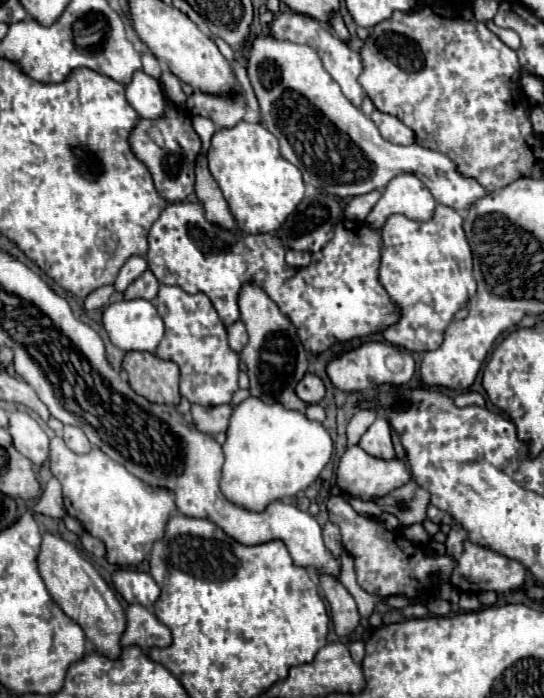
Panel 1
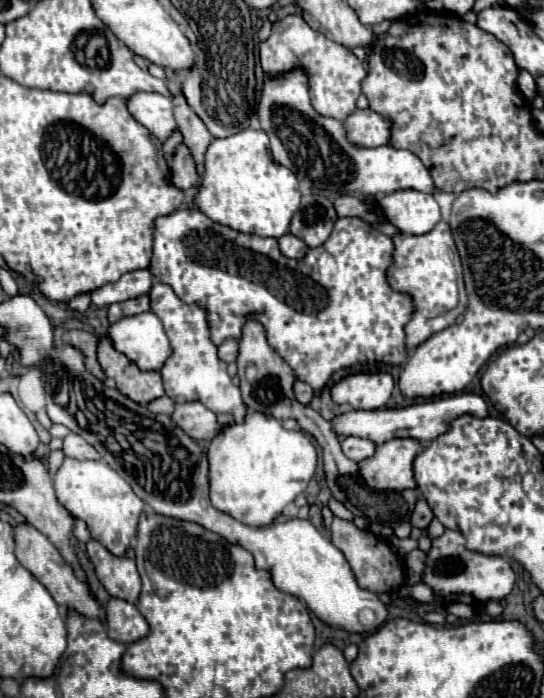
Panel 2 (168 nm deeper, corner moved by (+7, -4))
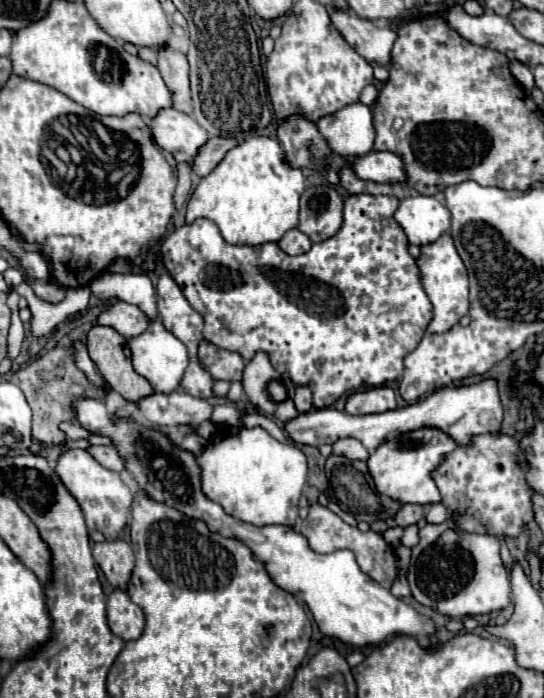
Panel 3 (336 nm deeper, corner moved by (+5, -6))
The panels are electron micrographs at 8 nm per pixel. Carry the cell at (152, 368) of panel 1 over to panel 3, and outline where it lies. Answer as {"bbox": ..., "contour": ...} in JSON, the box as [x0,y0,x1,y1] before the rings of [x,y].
{"bbox":[87,326,155,402],"contour":[[[93,326],[89,330],[89,334],[87,334],[87,352],[89,352],[91,360],[95,362],[95,366],[99,368],[101,376],[105,378],[105,382],[115,392],[119,392],[125,400],[139,402],[141,398],[147,398],[147,396],[155,394],[155,388],[151,386],[151,382],[145,380],[143,376],[139,376],[133,370],[133,366],[131,366],[131,352],[129,352],[127,340],[121,334],[117,334],[113,328],[109,328],[109,326]]]}

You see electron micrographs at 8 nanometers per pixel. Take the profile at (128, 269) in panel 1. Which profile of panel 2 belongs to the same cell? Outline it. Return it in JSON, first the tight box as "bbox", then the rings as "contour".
{"bbox":[91,270,153,308],"contour":[[[135,270],[123,274],[117,282],[105,284],[91,292],[91,302],[99,308],[111,306],[115,302],[123,302],[129,298],[139,298],[149,294],[153,284],[153,274],[149,270]]]}

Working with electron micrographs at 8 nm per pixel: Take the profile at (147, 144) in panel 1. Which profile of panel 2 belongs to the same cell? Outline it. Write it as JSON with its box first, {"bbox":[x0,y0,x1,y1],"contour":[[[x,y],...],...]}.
{"bbox":[169,144,199,190],"contour":[[[183,144],[179,146],[177,154],[173,158],[169,158],[169,166],[173,168],[173,176],[171,176],[171,182],[181,188],[181,190],[187,190],[191,186],[197,186],[199,182],[199,174],[197,174],[197,164],[191,156],[191,150]]]}

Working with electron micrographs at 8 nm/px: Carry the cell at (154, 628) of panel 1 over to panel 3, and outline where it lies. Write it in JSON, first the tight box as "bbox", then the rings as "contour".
{"bbox":[107,590,145,642],"contour":[[[113,590],[107,598],[107,624],[111,632],[125,642],[137,640],[145,628],[143,610],[131,602],[127,592]]]}

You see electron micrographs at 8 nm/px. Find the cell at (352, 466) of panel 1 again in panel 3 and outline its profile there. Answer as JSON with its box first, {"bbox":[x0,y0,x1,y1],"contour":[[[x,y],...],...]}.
{"bbox":[367,428,457,504],"contour":[[[421,428],[383,442],[367,460],[377,492],[391,496],[403,504],[437,504],[441,496],[435,482],[431,480],[431,470],[439,464],[443,454],[451,452],[455,446],[457,444],[447,434],[435,428]]]}

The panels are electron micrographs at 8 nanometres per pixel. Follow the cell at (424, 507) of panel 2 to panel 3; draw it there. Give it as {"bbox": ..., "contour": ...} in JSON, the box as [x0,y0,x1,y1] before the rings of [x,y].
{"bbox":[395,504,425,528],"contour":[[[405,504],[397,516],[395,516],[395,522],[405,528],[405,526],[411,526],[411,524],[417,524],[421,518],[425,518],[425,508],[419,506],[419,504]]]}

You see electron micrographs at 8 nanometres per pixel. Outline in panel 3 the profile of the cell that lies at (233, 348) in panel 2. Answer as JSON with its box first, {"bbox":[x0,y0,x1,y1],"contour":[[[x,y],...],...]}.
{"bbox":[199,342,245,380],"contour":[[[203,342],[199,346],[199,358],[215,380],[241,380],[245,360],[237,352],[229,352],[209,342]]]}

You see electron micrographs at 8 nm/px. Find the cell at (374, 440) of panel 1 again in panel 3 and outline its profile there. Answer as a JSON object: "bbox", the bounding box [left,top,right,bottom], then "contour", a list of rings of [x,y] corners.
{"bbox":[333,438,369,460],"contour":[[[341,438],[333,444],[333,454],[339,454],[339,456],[345,456],[349,460],[367,460],[369,458],[369,452],[367,448],[363,448],[363,444],[355,438]]]}

